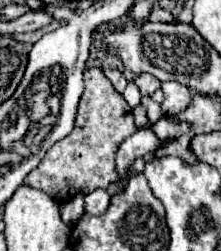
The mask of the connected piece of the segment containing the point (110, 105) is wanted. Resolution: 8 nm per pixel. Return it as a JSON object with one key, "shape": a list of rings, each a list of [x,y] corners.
{"shape":[[[88,68],[84,74],[84,94],[80,98],[74,130],[62,142],[58,142],[58,146],[50,148],[50,154],[46,154],[38,168],[34,168],[26,176],[24,184],[46,192],[60,204],[72,200],[78,192],[90,194],[98,188],[108,188],[118,180],[118,174],[114,170],[118,144],[134,132],[136,126],[132,120],[132,108],[112,88],[110,80],[100,68]]]}

